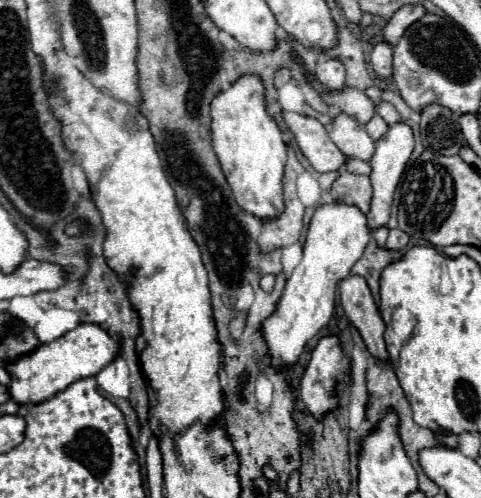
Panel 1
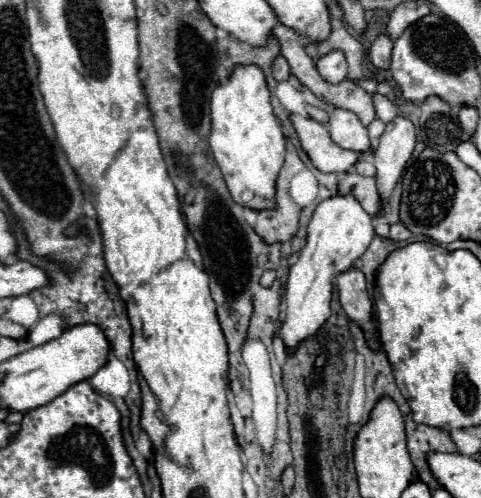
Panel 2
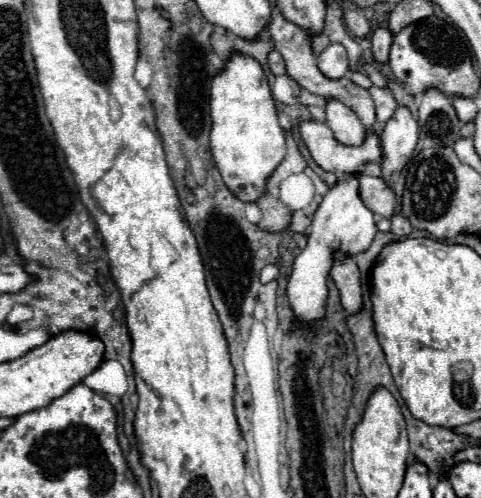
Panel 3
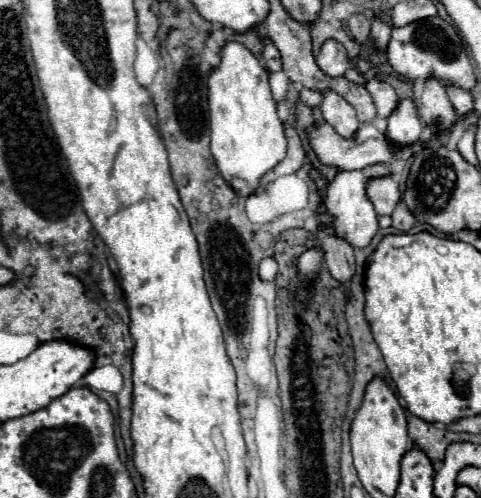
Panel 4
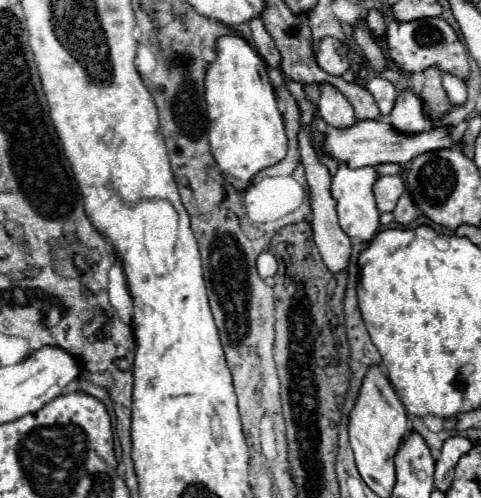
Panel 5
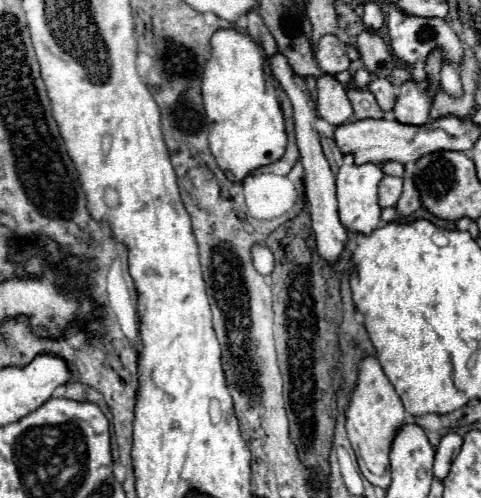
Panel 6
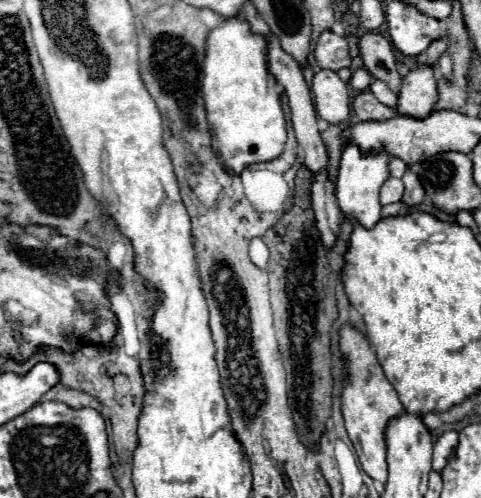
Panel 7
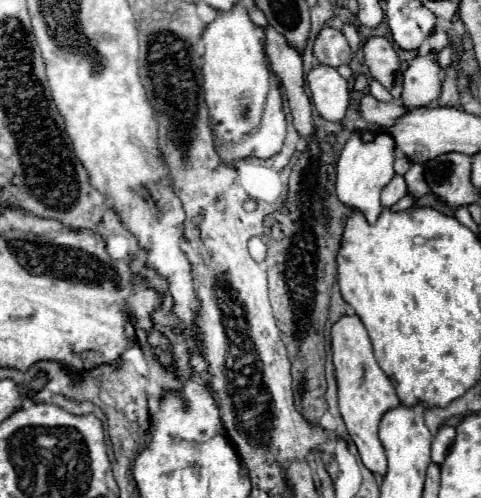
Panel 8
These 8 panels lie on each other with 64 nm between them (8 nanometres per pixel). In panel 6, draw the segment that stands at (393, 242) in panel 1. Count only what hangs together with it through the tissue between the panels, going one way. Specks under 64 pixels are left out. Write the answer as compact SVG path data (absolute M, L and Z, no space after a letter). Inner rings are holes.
M404 178L404 192L396 204L396 212L402 218L408 218L412 212L416 212L420 208L420 196L418 190L414 186L414 182L410 178Z

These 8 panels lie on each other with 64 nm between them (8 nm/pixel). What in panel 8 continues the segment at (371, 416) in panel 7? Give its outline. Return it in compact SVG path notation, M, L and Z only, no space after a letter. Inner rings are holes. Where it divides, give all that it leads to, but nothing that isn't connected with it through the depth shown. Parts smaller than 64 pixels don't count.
M344 316L332 326L332 352L334 352L336 380L338 380L338 404L348 434L358 448L362 464L372 474L384 476L386 456L384 456L384 446L378 438L378 424L388 410L400 406L400 400L396 396L390 378L380 370L378 362L374 360L368 332L358 316Z

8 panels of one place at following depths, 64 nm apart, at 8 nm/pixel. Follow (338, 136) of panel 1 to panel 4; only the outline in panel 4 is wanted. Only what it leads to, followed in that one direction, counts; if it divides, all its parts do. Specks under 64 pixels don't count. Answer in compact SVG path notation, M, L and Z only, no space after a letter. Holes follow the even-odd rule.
M326 92L322 100L322 116L324 120L342 136L342 138L354 138L356 130L360 128L360 122L356 118L356 110L336 92Z

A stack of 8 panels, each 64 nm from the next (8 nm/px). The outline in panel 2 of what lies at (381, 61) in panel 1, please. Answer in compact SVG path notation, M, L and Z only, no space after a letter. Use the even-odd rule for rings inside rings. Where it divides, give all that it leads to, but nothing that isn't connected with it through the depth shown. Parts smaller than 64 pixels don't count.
M386 34L378 36L376 42L372 44L368 56L370 56L374 68L378 68L378 70L388 70L388 68L390 68L390 56L392 56L392 40L390 40Z

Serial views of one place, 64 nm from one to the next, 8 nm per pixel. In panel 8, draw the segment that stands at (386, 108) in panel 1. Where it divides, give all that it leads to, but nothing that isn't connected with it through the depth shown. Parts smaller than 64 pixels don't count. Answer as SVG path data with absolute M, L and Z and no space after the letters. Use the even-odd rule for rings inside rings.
M374 80L368 88L370 88L370 94L372 94L376 100L380 100L380 102L394 102L392 94L390 94L390 92L380 84L380 82L376 82L376 80Z

